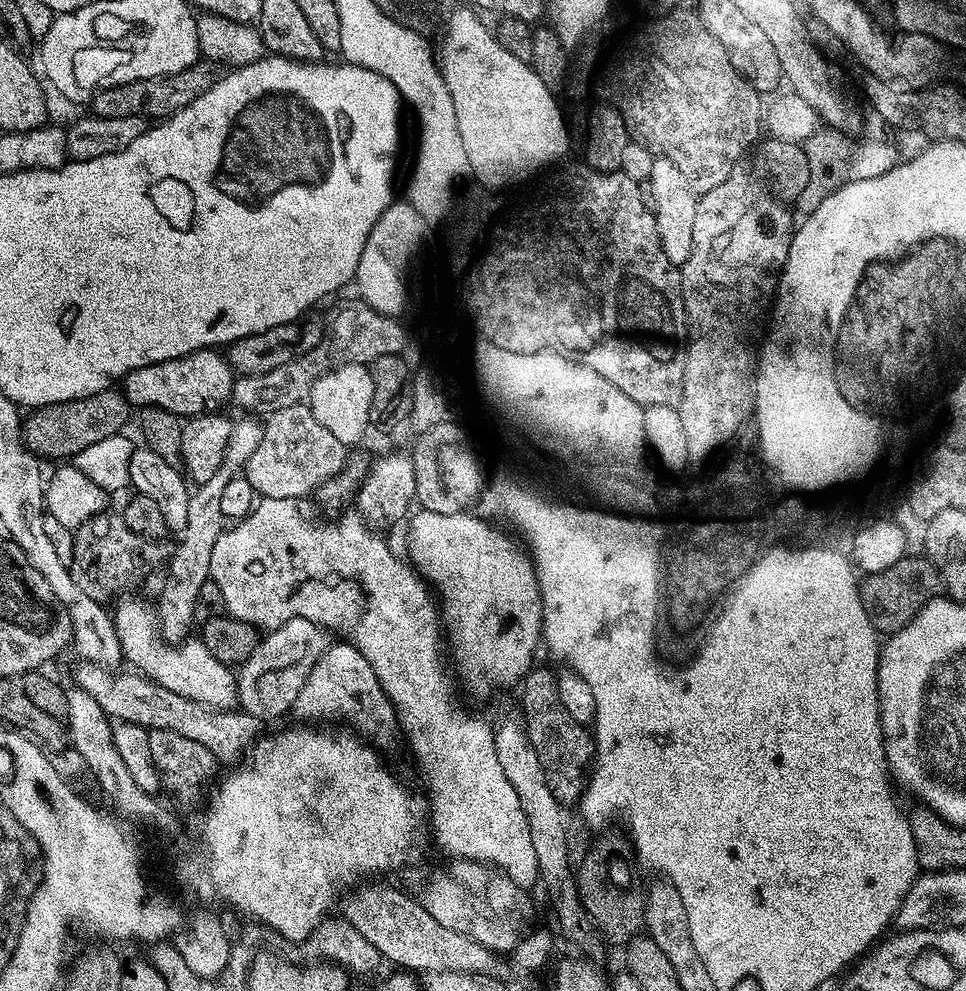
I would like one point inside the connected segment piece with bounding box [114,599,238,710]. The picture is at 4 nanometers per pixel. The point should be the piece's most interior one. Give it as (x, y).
(190, 670)

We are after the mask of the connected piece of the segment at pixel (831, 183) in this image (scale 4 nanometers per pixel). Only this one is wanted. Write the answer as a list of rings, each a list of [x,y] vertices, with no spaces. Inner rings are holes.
[[[831,126],[817,131],[815,136],[803,141],[802,147],[806,154],[806,162],[810,166],[810,182],[806,182],[806,190],[802,190],[802,194],[794,202],[795,211],[800,211],[800,214],[814,211],[820,201],[825,200],[834,189],[843,184],[878,178],[895,168],[898,163],[898,157],[886,141],[855,140],[852,134],[845,134]]]

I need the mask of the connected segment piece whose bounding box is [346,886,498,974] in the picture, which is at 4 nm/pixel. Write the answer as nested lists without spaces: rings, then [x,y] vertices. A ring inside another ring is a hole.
[[[374,886],[356,897],[346,910],[349,922],[353,925],[353,931],[362,935],[370,943],[375,951],[396,963],[397,967],[415,972],[441,972],[442,970],[454,970],[455,972],[474,971],[478,974],[485,973],[498,959],[497,953],[478,943],[468,935],[462,935],[448,926],[442,925],[427,907],[419,900],[412,900],[406,893],[392,886]]]

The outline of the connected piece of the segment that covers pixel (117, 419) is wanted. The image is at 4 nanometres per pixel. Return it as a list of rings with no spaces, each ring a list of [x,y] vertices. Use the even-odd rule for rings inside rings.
[[[116,390],[83,396],[77,400],[47,404],[44,408],[27,413],[22,424],[24,445],[37,458],[64,462],[86,450],[86,446],[102,442],[102,438],[121,435],[125,431],[124,423],[128,420],[128,411],[128,401]]]

